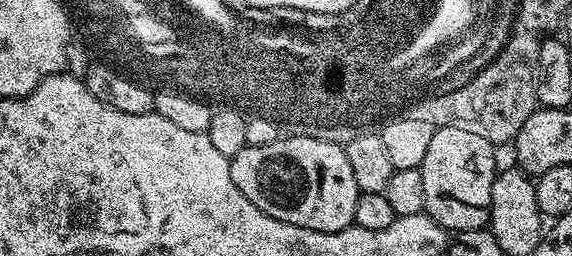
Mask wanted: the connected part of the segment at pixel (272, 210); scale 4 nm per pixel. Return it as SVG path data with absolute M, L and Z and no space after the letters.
M309 138L277 139L260 146L247 145L230 159L230 164L233 184L237 184L237 188L241 188L241 192L245 192L245 196L269 217L285 220L285 224L297 224L297 228L313 228L317 232L337 232L354 223L360 192L342 145Z

